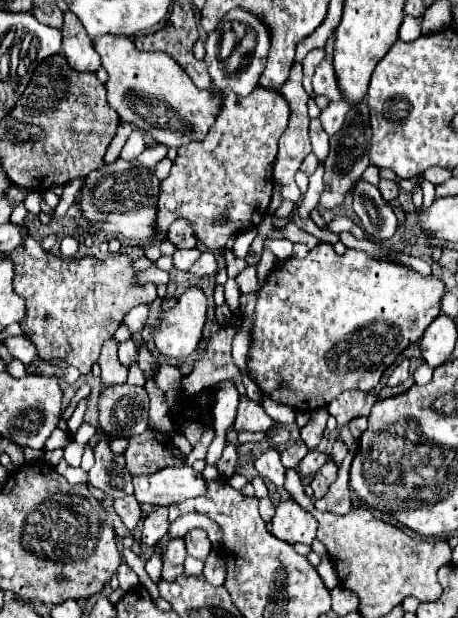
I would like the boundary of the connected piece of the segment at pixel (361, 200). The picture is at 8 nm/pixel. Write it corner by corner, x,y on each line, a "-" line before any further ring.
359,180
351,194
353,210
359,216
363,230
377,242
391,238
397,230
397,216
393,208
383,200
379,188
365,180

